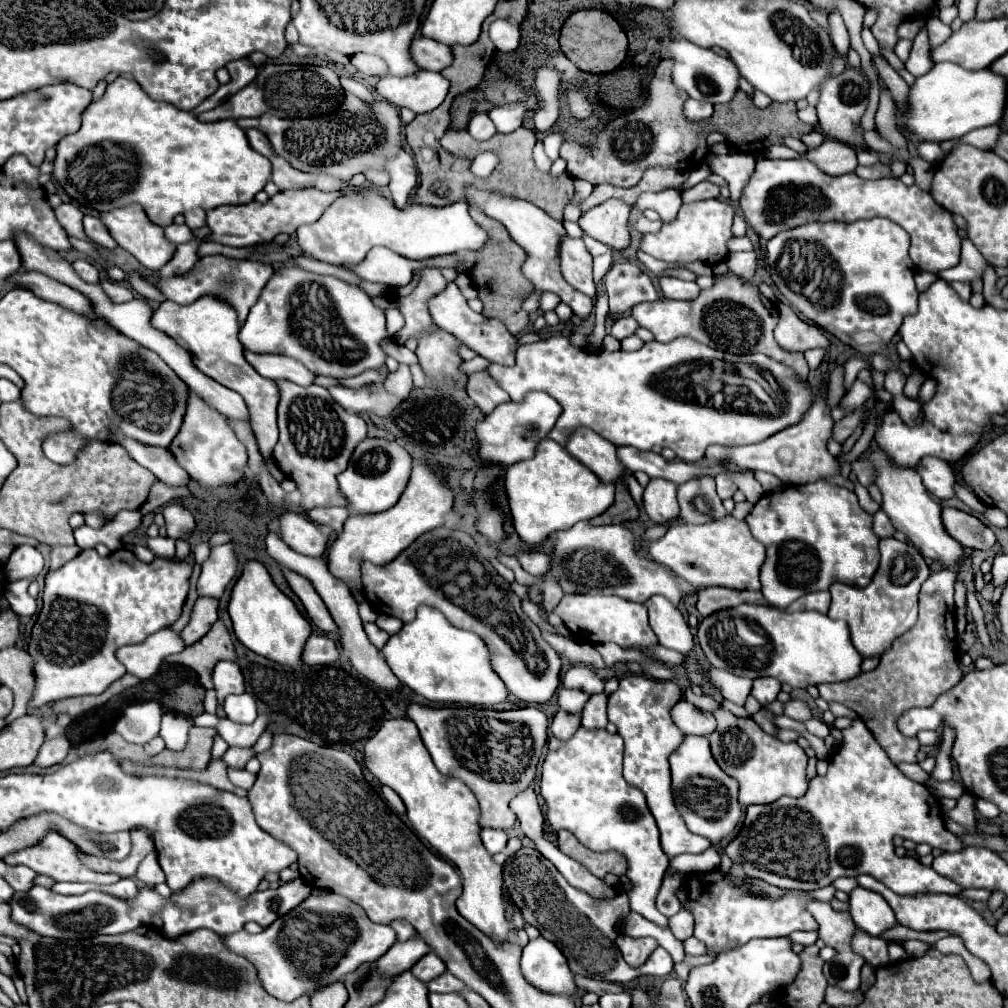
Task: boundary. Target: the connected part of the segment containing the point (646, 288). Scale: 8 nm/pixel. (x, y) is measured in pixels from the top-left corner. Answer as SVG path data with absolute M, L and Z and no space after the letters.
M613 264L603 282L609 296L609 312L623 314L641 302L659 300L659 290L637 264Z

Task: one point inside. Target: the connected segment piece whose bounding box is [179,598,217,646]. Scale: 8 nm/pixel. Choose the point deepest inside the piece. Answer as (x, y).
(204, 615)

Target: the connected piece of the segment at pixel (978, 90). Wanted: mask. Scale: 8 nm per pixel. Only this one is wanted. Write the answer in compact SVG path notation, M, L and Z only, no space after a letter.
M951 62L935 64L909 88L903 130L923 142L959 140L971 130L997 124L1005 106L1005 80L991 70L963 70Z

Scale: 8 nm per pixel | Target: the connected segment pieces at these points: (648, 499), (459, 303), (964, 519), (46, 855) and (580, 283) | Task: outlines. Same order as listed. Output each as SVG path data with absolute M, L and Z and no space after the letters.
M651 478L645 492L643 492L643 506L651 522L655 524L669 524L679 516L677 504L677 486L663 478Z
M449 282L445 292L439 292L437 296L433 296L433 300L429 300L429 314L433 316L433 322L439 328L443 328L445 332L459 338L463 344L467 344L473 352L487 358L489 362L495 362L501 366L513 366L515 364L515 352L519 346L517 338L513 334L509 334L507 328L499 320L489 320L483 314L473 312L467 306L467 300L461 296L455 282Z
M943 508L943 524L949 536L953 536L965 548L981 550L995 544L993 530L973 514L961 512L957 508Z
M49 832L39 844L31 846L31 848L25 848L25 850L19 850L19 852L13 852L9 856L3 858L5 864L9 866L17 866L17 864L23 864L23 866L29 866L31 870L35 870L37 874L43 874L43 876L49 876L53 878L55 882L93 882L93 884L113 884L119 880L117 874L99 874L99 872L93 872L91 868L85 868L85 864L81 864L81 858L79 858L81 850L67 838L63 838L61 834L57 832Z
M565 238L561 242L561 272L573 288L589 298L595 298L593 256L587 252L583 240Z

